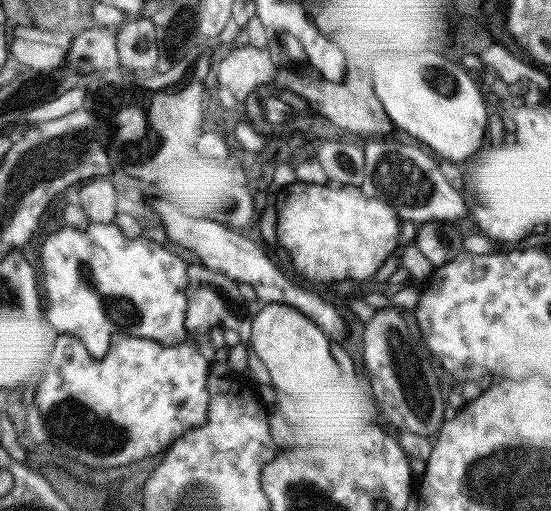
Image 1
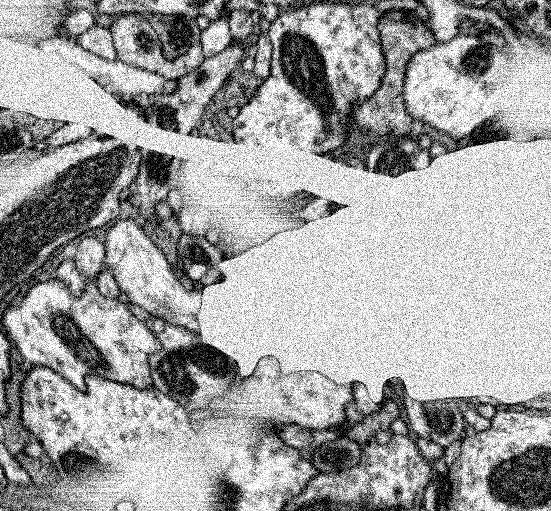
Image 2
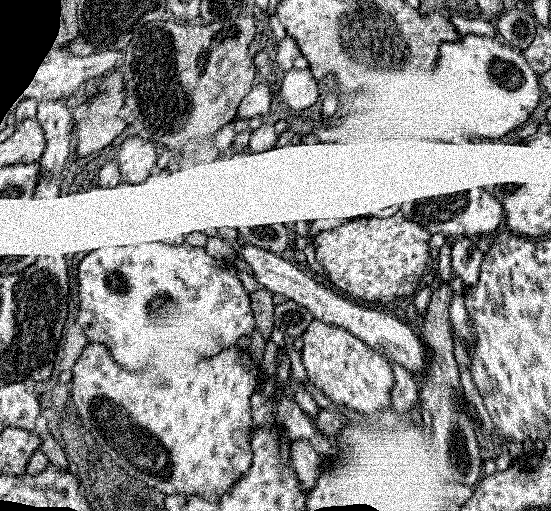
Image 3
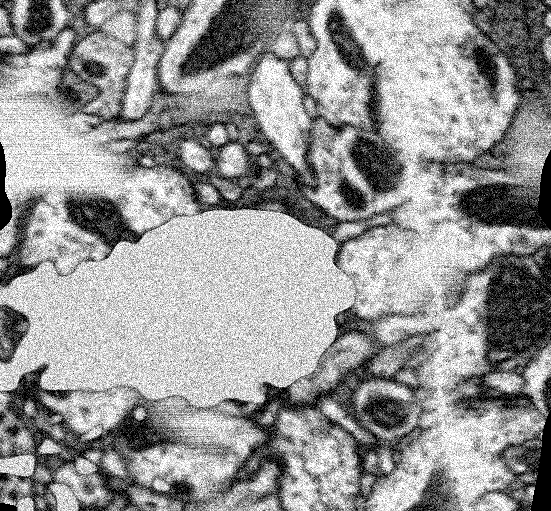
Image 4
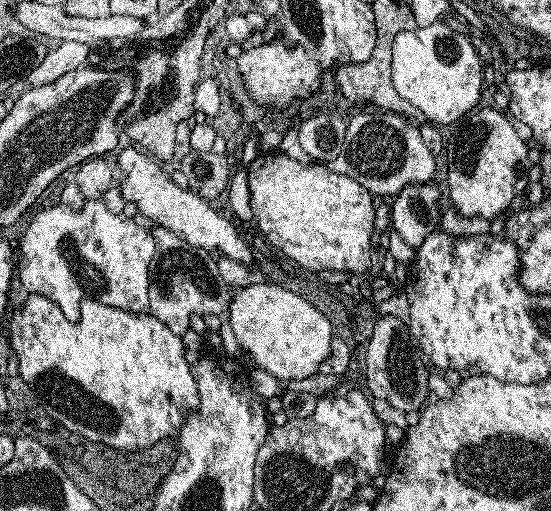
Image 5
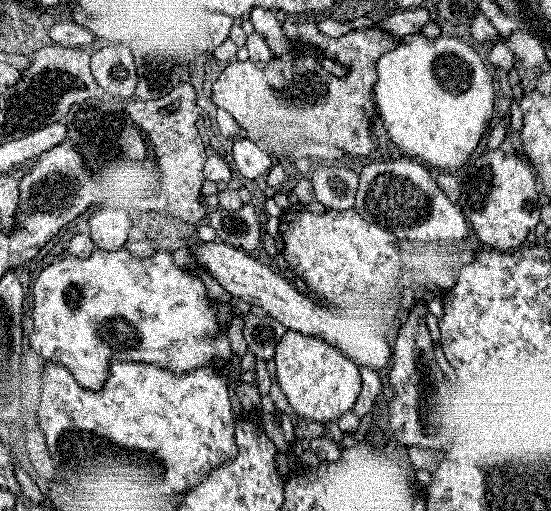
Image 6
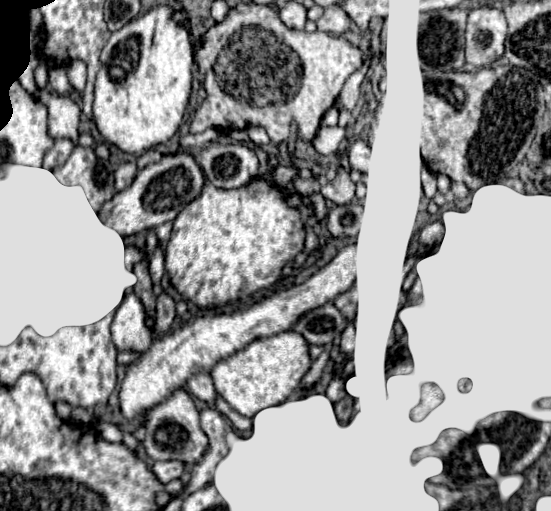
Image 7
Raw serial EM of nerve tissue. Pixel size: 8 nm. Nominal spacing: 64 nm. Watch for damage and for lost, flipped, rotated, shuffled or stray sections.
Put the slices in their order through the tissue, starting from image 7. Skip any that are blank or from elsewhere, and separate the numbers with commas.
7, 3, 6, 1, 5, 2, 4

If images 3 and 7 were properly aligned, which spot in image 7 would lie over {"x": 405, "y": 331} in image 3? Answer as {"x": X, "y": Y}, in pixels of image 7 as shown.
{"x": 185, "y": 336}

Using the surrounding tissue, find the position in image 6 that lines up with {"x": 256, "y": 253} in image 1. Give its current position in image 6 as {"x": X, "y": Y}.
{"x": 268, "y": 275}

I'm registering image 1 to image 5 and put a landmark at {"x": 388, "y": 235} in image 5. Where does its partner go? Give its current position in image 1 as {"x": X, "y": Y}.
{"x": 406, "y": 250}

